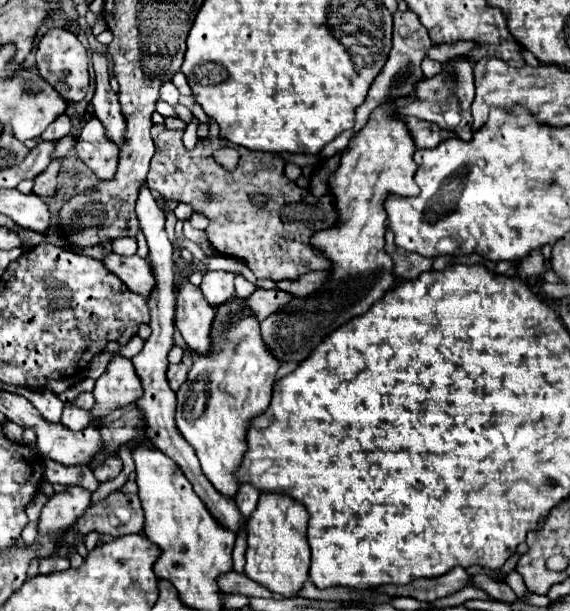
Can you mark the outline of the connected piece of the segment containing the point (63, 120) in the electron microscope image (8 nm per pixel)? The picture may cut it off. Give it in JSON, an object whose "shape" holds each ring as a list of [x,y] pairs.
{"shape":[[[64,114],[64,116],[56,118],[54,124],[52,124],[52,128],[44,130],[44,136],[40,136],[40,138],[42,138],[42,140],[60,140],[60,138],[64,138],[64,136],[70,134],[70,128],[72,128],[72,122],[70,122],[70,118]]]}

